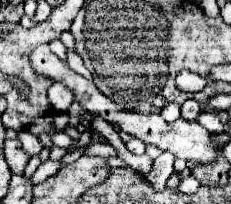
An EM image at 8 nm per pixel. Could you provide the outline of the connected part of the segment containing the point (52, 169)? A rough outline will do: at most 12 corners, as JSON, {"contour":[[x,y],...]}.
{"contour":[[45,160],[31,176],[33,184],[57,174],[63,166],[61,160]]}

